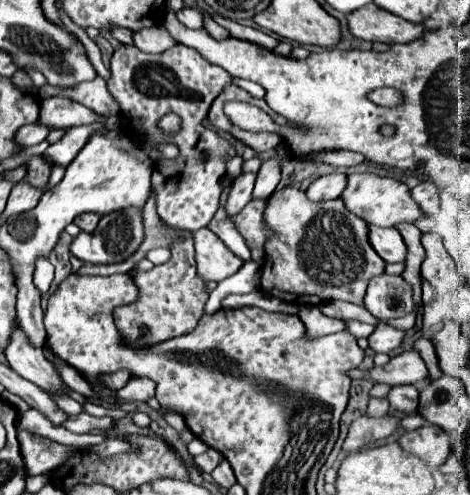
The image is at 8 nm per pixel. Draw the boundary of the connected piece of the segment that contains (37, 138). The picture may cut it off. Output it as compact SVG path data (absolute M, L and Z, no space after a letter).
M23 125L17 129L15 137L13 137L13 143L19 145L19 147L31 147L31 145L37 145L41 143L45 137L47 137L49 129L47 127L41 127L41 125Z

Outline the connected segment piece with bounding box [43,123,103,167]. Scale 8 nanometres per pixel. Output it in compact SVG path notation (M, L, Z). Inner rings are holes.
M93 123L89 127L73 127L69 131L65 131L65 135L57 143L53 143L45 149L43 159L47 159L51 165L67 167L73 161L73 157L81 151L81 147L87 143L87 137L97 129L103 129L103 125Z

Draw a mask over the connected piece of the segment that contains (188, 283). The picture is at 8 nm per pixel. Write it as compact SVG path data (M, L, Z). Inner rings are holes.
M175 229L179 239L171 243L171 259L165 265L153 267L151 271L137 271L135 283L139 287L139 301L127 307L115 309L115 323L131 345L153 345L177 335L193 331L201 315L205 313L207 293L205 281L197 279L195 273L195 247L193 235L183 229Z

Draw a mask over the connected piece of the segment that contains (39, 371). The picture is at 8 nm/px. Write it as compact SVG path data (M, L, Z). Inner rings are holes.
M15 323L11 331L11 341L5 347L5 357L9 365L25 379L41 385L49 393L63 393L65 383L59 379L55 367L43 357L41 347L33 347L21 327Z

